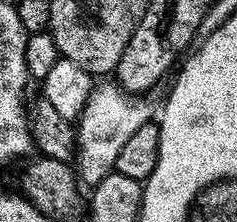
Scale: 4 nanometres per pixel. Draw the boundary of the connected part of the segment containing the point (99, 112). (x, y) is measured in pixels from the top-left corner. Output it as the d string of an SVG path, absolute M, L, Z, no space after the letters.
M110 83L110 85L101 85L99 84L92 90L90 97L86 101L86 105L83 107L80 116L77 117L75 121L75 132L76 132L76 146L75 146L75 172L76 177L80 184L85 187L92 187L100 183L107 174L114 172L115 166L117 164L117 156L119 155L119 151L123 151L123 147L127 144L127 139L131 139L131 135L135 135L135 131L139 131L139 127L143 127L149 121L154 120L155 117L155 109L153 113L153 101L152 96L142 95L140 93L129 93L123 86Z

